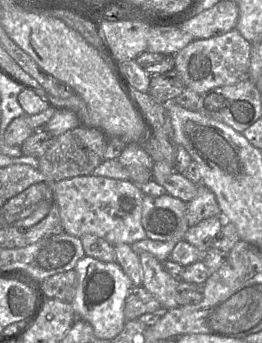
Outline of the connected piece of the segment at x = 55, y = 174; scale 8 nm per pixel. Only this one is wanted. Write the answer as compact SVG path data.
M80 125L54 137L54 143L38 159L38 170L54 182L92 175L92 172L104 161L106 146L107 141L97 128Z

